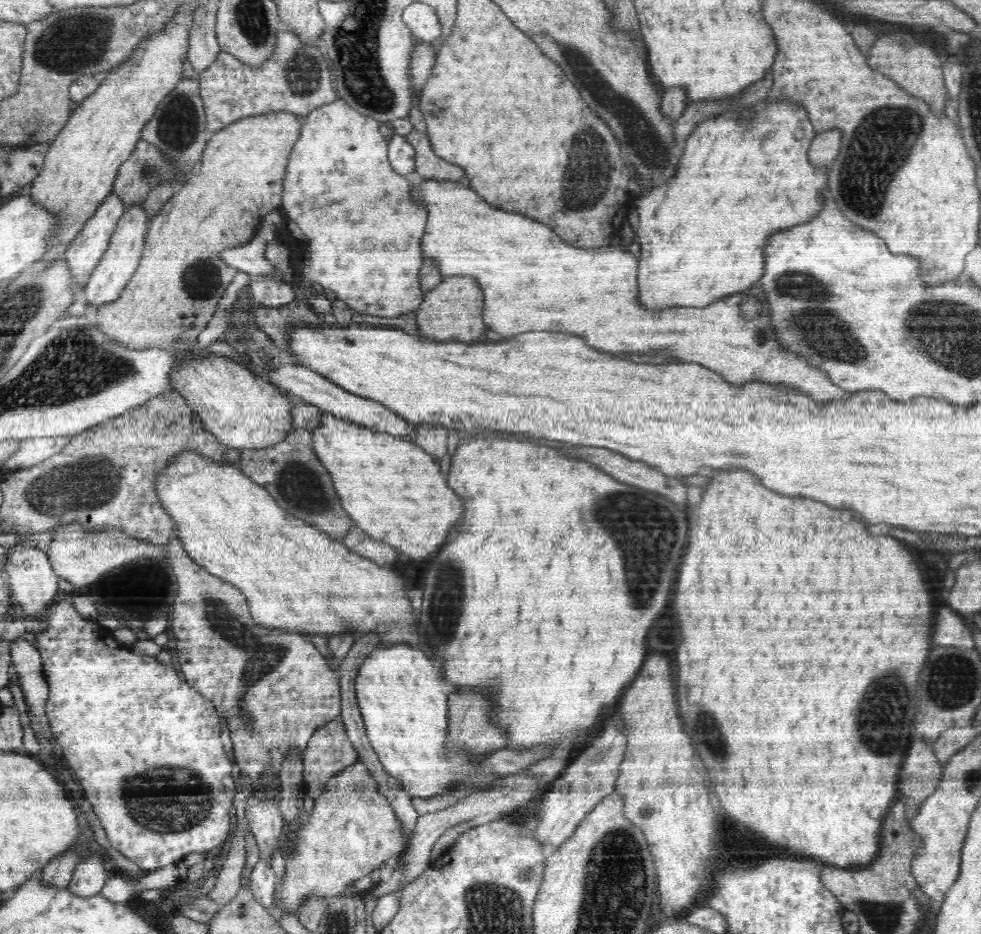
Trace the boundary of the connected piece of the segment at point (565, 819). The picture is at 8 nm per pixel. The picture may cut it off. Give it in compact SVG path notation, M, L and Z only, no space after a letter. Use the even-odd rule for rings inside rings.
M610 719L600 736L594 738L585 751L550 783L548 791L543 795L545 801L542 802L542 818L539 820L539 825L532 830L533 838L542 846L546 844L549 852L560 848L574 834L576 828L581 826L586 814L603 798L615 792L619 764L622 762L625 750L626 741L619 732L617 719L615 721Z

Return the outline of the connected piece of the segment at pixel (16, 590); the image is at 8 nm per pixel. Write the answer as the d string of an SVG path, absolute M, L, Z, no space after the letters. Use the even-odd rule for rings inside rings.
M14 546L8 556L5 572L10 574L10 590L13 591L14 606L20 608L24 619L39 620L49 613L52 605L60 600L58 576L53 572L50 560L44 551L25 546Z

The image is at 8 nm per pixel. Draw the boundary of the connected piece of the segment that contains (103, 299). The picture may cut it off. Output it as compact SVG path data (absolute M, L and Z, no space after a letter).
M144 204L125 210L116 225L108 248L104 251L102 260L100 260L98 266L92 270L88 284L82 291L84 300L89 306L98 309L101 306L112 304L121 297L123 290L130 282L130 278L133 277L134 272L136 272L136 269L140 266L149 222L150 218L147 217L144 211Z

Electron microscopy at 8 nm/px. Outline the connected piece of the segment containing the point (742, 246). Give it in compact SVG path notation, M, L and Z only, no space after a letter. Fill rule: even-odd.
M776 100L766 102L762 110L754 110L750 118L736 120L736 118L708 118L698 123L694 132L688 137L684 153L681 156L682 170L669 185L658 186L658 190L650 190L639 196L634 196L632 204L636 207L639 216L639 226L636 232L636 241L642 250L642 260L638 268L638 286L642 290L642 304L650 306L650 310L658 310L658 306L708 306L716 298L724 298L726 294L745 293L751 291L762 274L765 273L765 248L773 234L780 230L792 229L793 226L805 225L817 217L824 208L824 192L829 184L826 176L826 165L814 166L808 162L810 145L817 136L813 122L810 121L809 111L796 101Z

